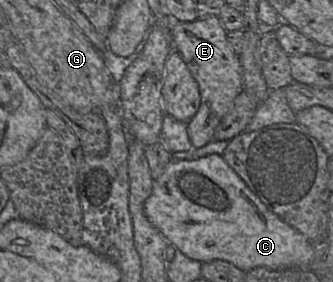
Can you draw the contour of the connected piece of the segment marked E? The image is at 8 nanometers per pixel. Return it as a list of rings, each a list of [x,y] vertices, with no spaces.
[[[216,16],[192,22],[173,22],[172,37],[174,50],[181,55],[199,86],[200,107],[187,123],[187,131],[193,148],[202,148],[213,141],[215,129],[243,90],[240,57],[227,41],[227,31]]]

